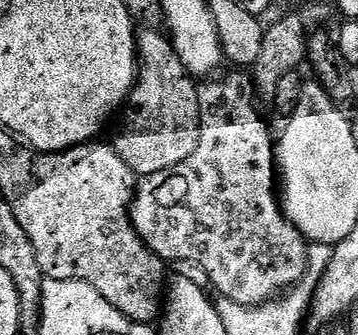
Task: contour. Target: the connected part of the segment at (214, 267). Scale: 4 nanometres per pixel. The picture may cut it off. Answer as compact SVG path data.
M233 70L222 80L209 78L198 83L201 133L195 154L171 170L140 177L129 216L137 236L166 262L199 262L218 297L251 307L265 304L297 284L308 270L310 241L286 218L275 187L275 132L257 109L259 97L252 75Z

